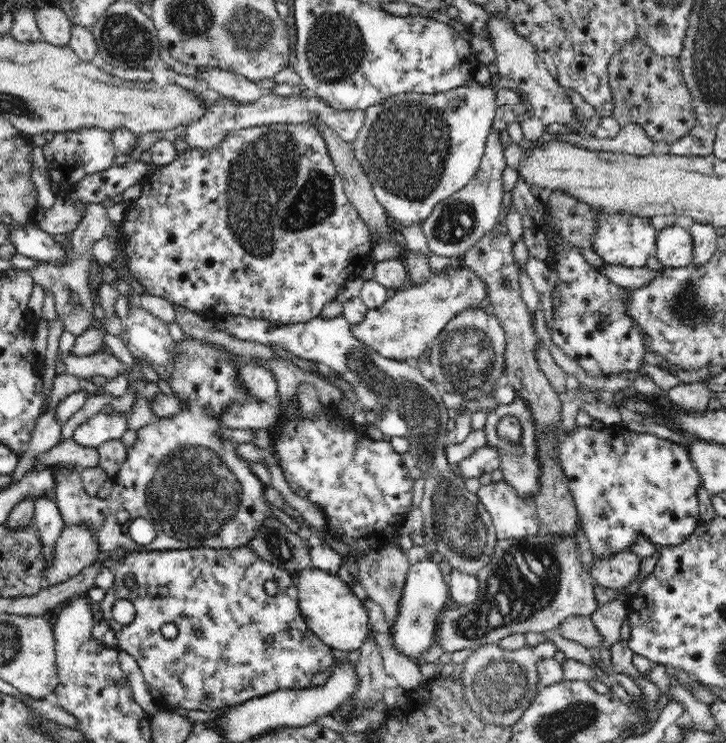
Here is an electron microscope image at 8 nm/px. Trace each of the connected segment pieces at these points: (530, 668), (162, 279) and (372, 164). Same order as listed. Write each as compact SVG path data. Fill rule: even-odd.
M546 641L531 648L525 645L518 651L504 650L500 644L480 646L474 656L466 660L466 674L461 674L465 685L465 701L484 724L512 726L536 700L539 662L553 658L558 652L556 644Z
M309 123L265 124L231 132L222 139L222 142L220 142L218 146L212 148L212 150L196 150L195 148L189 148L183 154L179 153L178 158L176 158L174 162L170 162L168 165L159 165L140 185L142 187L142 194L134 200L135 208L127 213L127 219L120 224L119 244L121 246L121 252L124 254L124 257L126 257L126 264L128 265L129 270L131 270L131 274L134 275L141 285L146 287L147 293L156 297L165 298L173 304L178 304L192 312L199 313L208 321L219 320L229 316L247 316L248 318L263 318L264 320L276 322L278 324L298 324L308 322L309 320L320 316L324 305L328 304L331 300L336 299L340 287L344 285L349 278L356 278L363 270L364 265L369 261L372 261L371 250L374 241L372 235L370 235L370 229L368 229L368 226L359 218L357 210L351 204L348 195L346 195L344 179L342 179L342 176L336 171L336 166L332 163L331 152L328 152L328 144L324 143L323 135Z
M497 73L491 76L489 84L459 86L447 93L396 95L364 109L364 124L350 143L353 157L372 184L376 200L397 229L422 224L440 201L445 202L452 194L458 193L476 176L498 108L496 91L499 78Z

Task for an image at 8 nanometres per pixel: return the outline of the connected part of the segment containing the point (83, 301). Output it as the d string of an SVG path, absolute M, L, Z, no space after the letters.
M85 204L84 206L82 222L71 232L71 244L67 245L72 246L68 252L69 263L59 266L56 263L54 265L54 263L31 260L37 267L26 270L34 283L42 286L45 293L54 294L57 318L63 320L64 330L76 336L95 326L100 316L98 301L94 290L91 289L92 284L90 284L88 274L91 261L94 260L92 246L94 246L94 242L105 237L106 229L111 224L106 204Z

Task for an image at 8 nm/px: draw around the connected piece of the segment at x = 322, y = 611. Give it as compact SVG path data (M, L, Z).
M313 565L295 574L298 606L310 633L332 650L359 650L369 636L369 619L364 604L337 574L320 570Z

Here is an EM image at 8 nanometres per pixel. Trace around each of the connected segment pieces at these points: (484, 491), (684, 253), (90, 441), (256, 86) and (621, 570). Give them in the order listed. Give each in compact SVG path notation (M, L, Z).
M506 481L482 485L477 495L490 513L498 540L518 539L540 533L540 519L535 502L516 496L512 486Z
M680 226L665 227L656 236L656 257L667 267L685 267L692 260L692 235Z
M103 410L92 415L84 424L78 426L72 439L80 446L98 448L103 442L112 439L121 439L122 434L129 430L131 413L106 414Z
M198 68L198 77L221 96L248 104L260 98L264 91L259 83L244 78L241 74L221 68Z
M630 550L601 558L601 560L594 559L589 576L604 588L622 591L640 574L641 560L642 558Z

